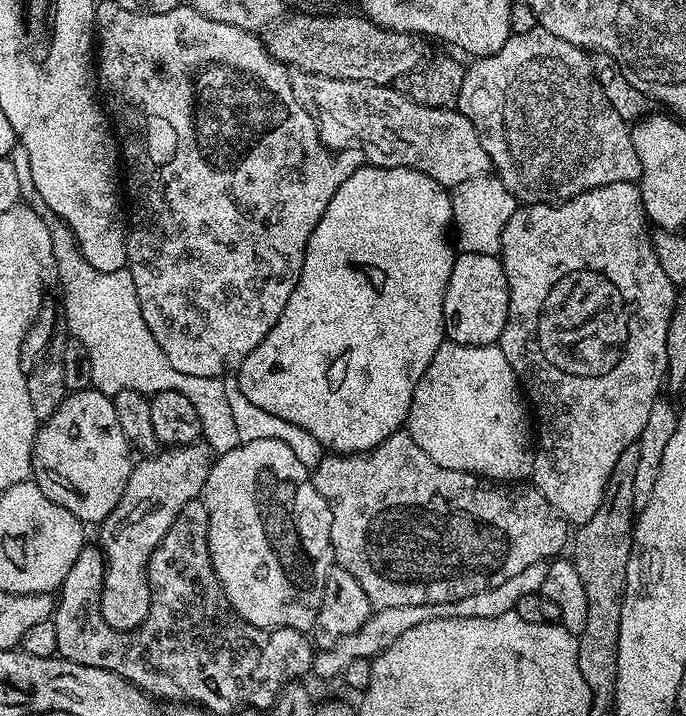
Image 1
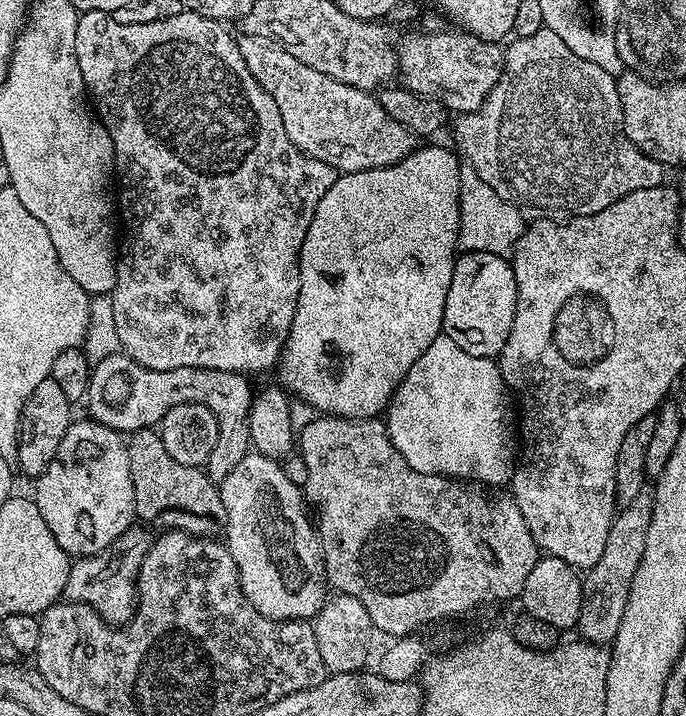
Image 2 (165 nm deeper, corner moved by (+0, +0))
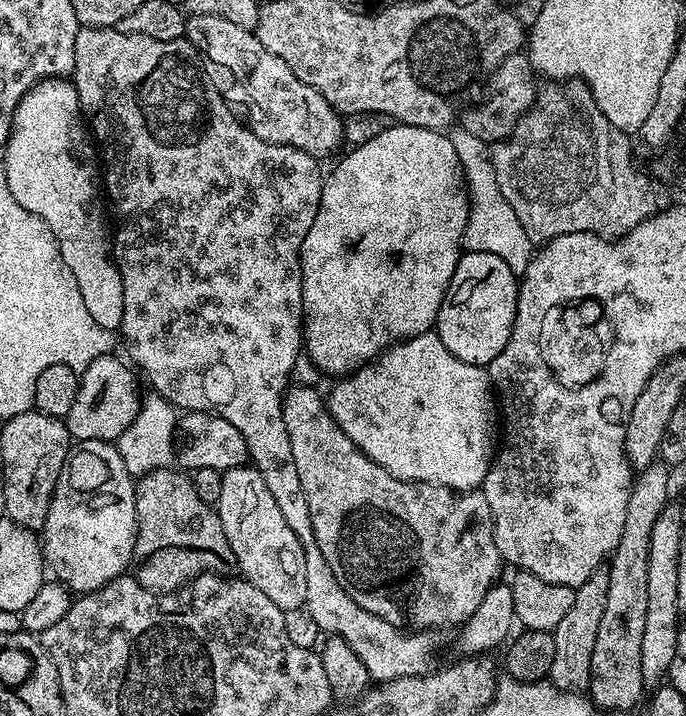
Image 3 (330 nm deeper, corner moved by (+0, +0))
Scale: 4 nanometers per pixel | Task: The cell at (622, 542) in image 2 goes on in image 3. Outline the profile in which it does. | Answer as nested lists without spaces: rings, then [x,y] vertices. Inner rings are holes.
[[[600,567],[582,582],[574,594],[574,606],[558,622],[554,638],[554,666],[550,673],[550,683],[562,692],[588,692],[590,662],[594,658],[594,642],[598,638],[598,626],[606,607],[606,590],[610,586],[607,567]]]

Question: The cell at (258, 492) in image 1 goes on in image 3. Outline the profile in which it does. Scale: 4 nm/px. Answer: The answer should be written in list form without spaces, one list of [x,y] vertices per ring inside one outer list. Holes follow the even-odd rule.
[[[245,466],[223,473],[221,480],[222,494],[218,503],[220,521],[243,579],[258,586],[258,590],[262,590],[274,606],[285,610],[303,609],[306,598],[304,547],[302,542],[298,542],[298,534],[290,530],[282,510],[278,510],[270,490],[266,490],[262,474],[257,468]]]

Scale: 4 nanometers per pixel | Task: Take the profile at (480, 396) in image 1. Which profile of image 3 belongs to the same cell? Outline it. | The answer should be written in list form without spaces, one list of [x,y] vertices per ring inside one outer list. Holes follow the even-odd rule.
[[[435,331],[423,332],[414,338],[393,344],[391,348],[385,348],[376,359],[369,360],[355,372],[349,372],[348,375],[339,377],[333,384],[336,385],[326,392],[328,413],[332,415],[339,428],[348,435],[350,442],[354,442],[354,446],[361,448],[374,462],[378,462],[378,466],[382,466],[382,470],[394,474],[394,478],[413,480],[419,484],[437,484],[455,488],[457,492],[476,490],[483,485],[486,474],[494,463],[492,435],[495,434],[496,428],[498,432],[498,400],[494,395],[492,380],[481,365],[462,362],[462,358],[454,358],[454,354],[450,354],[450,350],[446,350],[446,346],[442,346],[442,338],[438,338]]]

